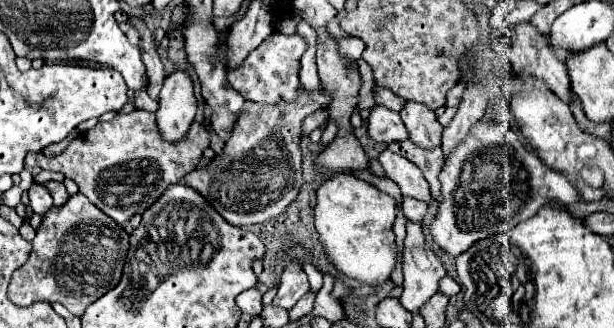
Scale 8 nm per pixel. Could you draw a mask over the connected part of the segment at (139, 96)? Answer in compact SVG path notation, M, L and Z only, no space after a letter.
M146 75L146 85L139 91L138 93L135 93L134 98L134 106L137 109L142 109L144 111L155 113L158 110L158 102L151 99L148 95L147 89L148 89L148 77Z

